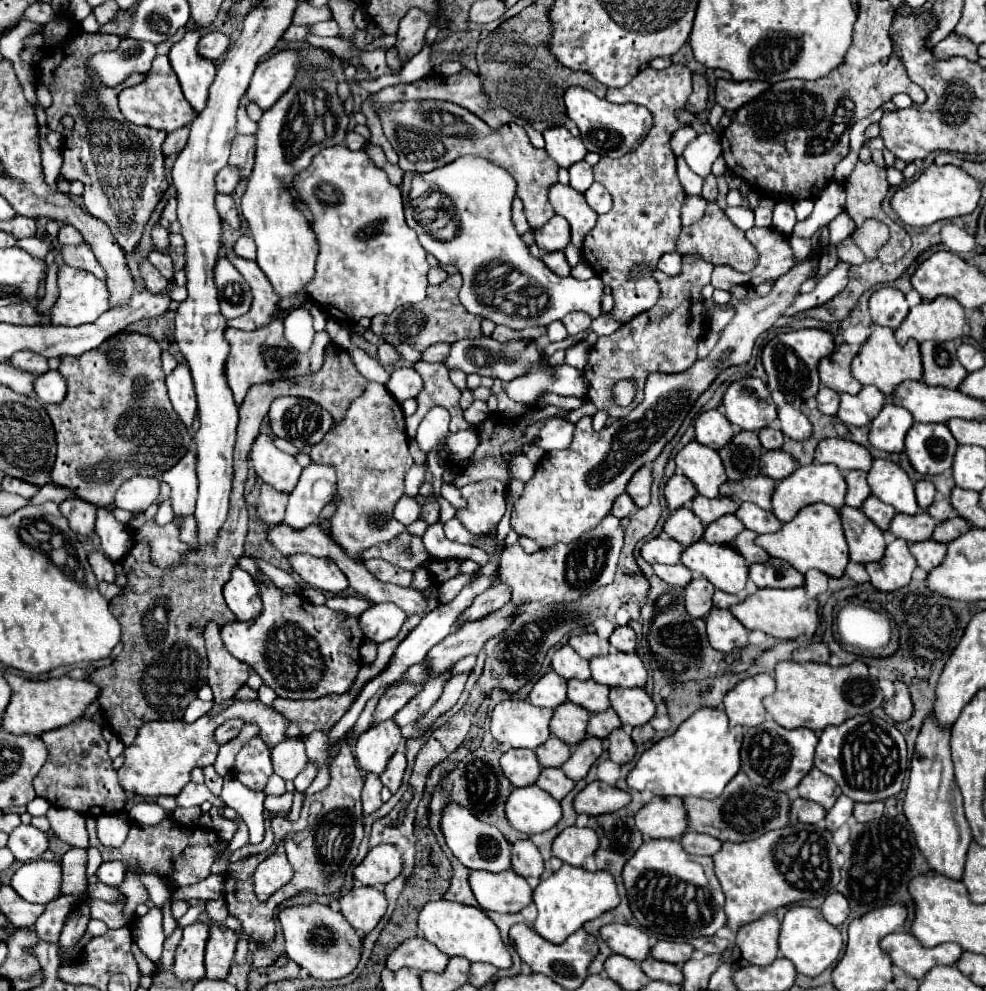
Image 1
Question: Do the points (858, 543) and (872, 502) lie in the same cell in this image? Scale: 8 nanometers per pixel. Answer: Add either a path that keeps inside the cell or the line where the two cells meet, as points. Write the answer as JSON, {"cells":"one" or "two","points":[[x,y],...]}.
{"cells":"two","points":[[861,509],[862,512],[868,518],[870,518],[870,520],[874,522],[874,524],[878,526],[878,528],[882,532],[885,532]]}

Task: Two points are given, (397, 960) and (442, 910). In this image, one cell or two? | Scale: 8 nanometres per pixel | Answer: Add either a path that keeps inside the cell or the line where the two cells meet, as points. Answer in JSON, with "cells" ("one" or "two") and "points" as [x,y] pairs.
{"cells":"two","points":[[418,934],[421,934],[428,942],[432,942],[440,952],[446,954],[449,958]]}

